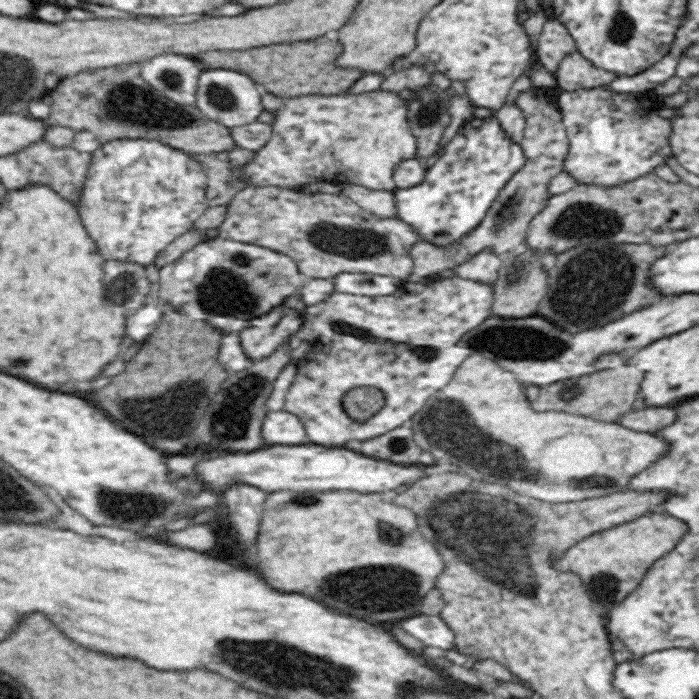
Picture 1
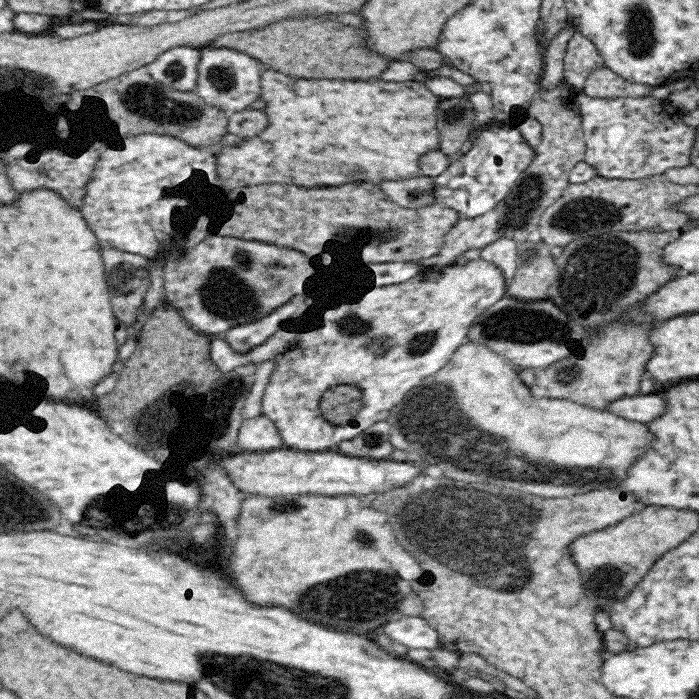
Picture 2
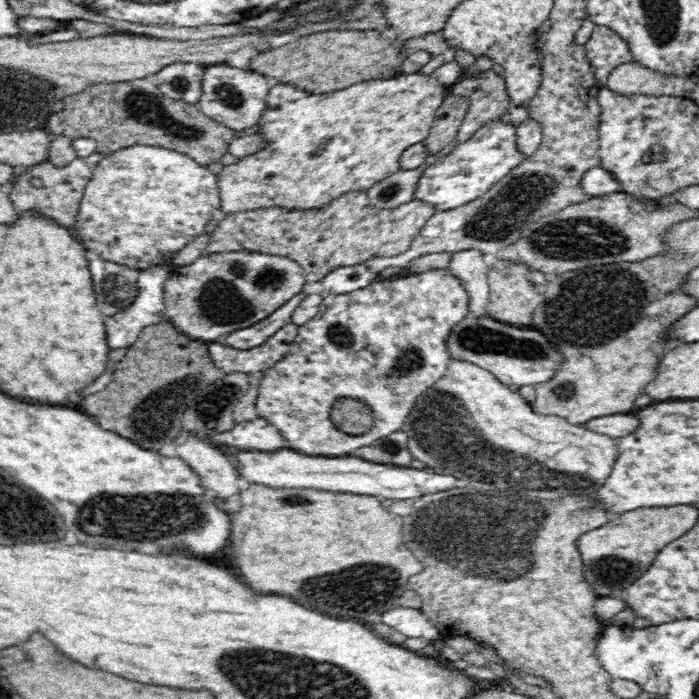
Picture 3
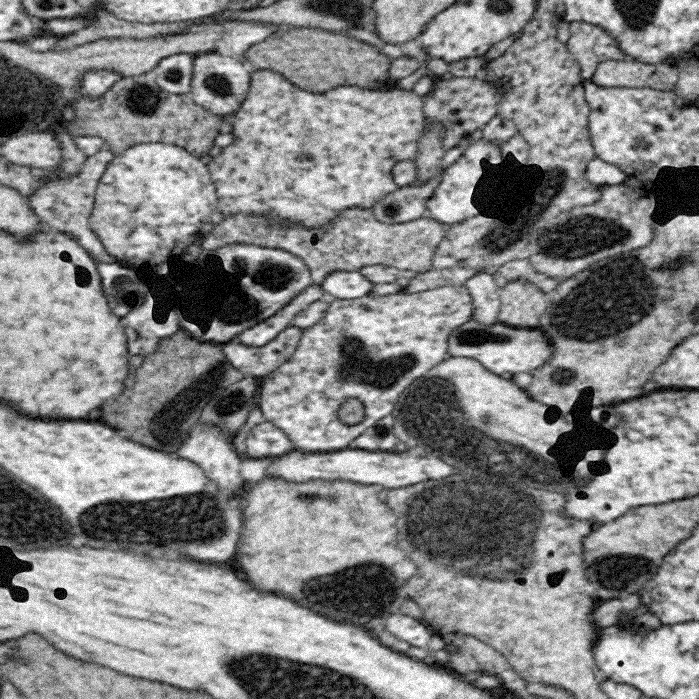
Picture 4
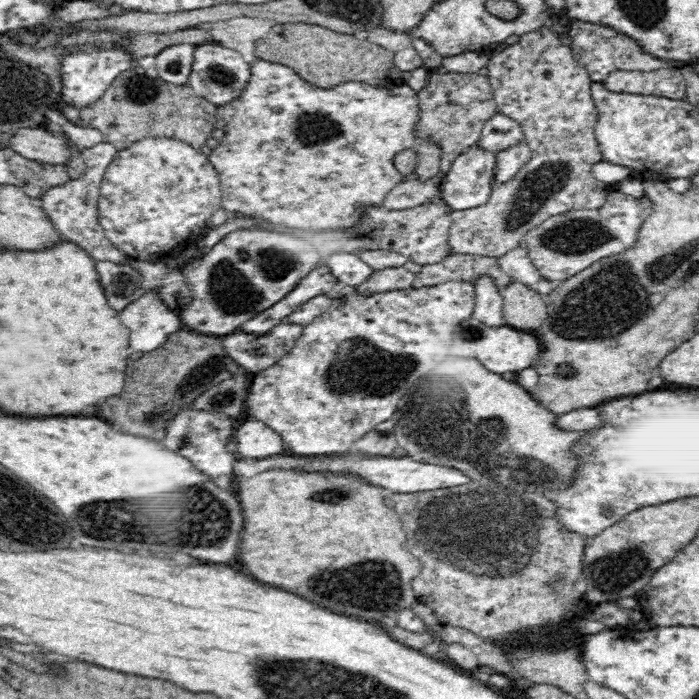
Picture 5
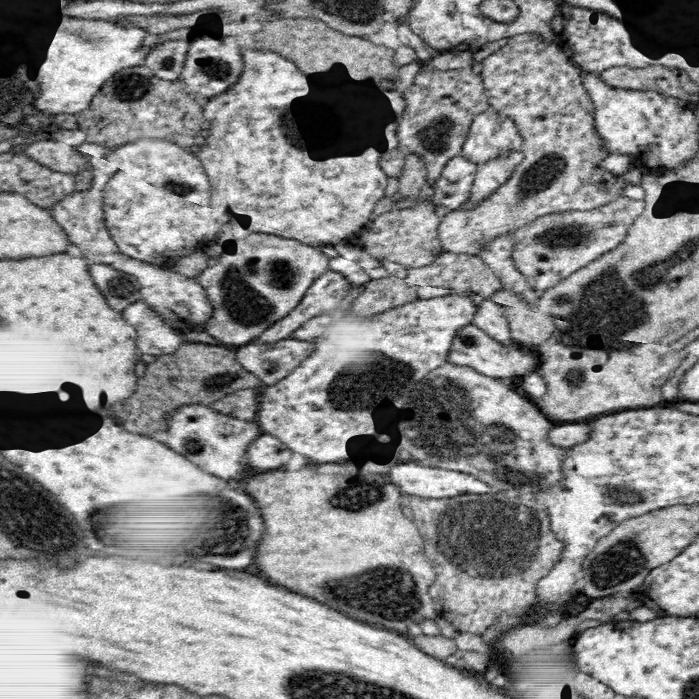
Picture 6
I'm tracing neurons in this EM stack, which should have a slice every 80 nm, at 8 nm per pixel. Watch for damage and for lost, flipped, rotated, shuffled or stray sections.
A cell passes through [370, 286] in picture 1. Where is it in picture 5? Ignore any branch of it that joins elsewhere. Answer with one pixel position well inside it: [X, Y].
[348, 269]

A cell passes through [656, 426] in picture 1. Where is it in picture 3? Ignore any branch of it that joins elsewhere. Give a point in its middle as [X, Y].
[616, 426]

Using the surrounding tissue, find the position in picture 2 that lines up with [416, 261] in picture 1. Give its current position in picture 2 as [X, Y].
[443, 241]

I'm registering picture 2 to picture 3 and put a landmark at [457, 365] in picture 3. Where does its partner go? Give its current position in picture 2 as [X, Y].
[465, 351]

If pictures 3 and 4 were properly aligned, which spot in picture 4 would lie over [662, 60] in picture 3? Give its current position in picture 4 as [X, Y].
[638, 53]

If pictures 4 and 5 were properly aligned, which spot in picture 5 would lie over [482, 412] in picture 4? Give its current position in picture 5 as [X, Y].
[487, 416]

